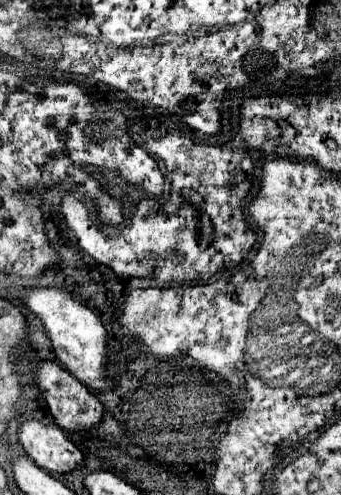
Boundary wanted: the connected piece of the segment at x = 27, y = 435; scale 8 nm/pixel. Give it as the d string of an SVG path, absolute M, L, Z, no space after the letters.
M27 419L17 431L25 453L47 471L71 471L83 463L83 453L63 435L57 425L45 425L39 419Z

